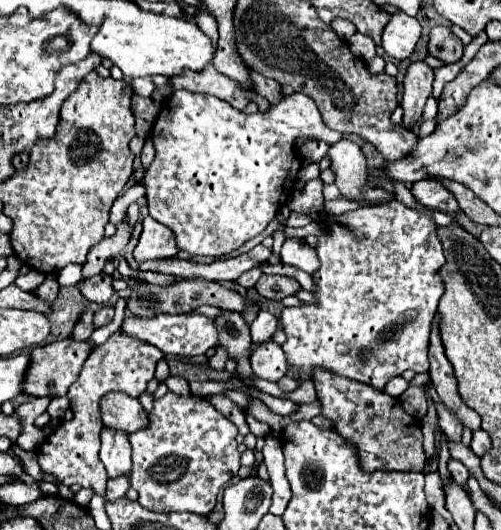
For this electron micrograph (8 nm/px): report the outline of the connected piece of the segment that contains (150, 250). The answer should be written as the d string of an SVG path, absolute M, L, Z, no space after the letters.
M152 216L144 218L144 230L140 234L138 246L134 248L134 260L138 264L146 260L158 260L162 256L176 256L176 240L172 236L172 230L164 224L156 222Z

